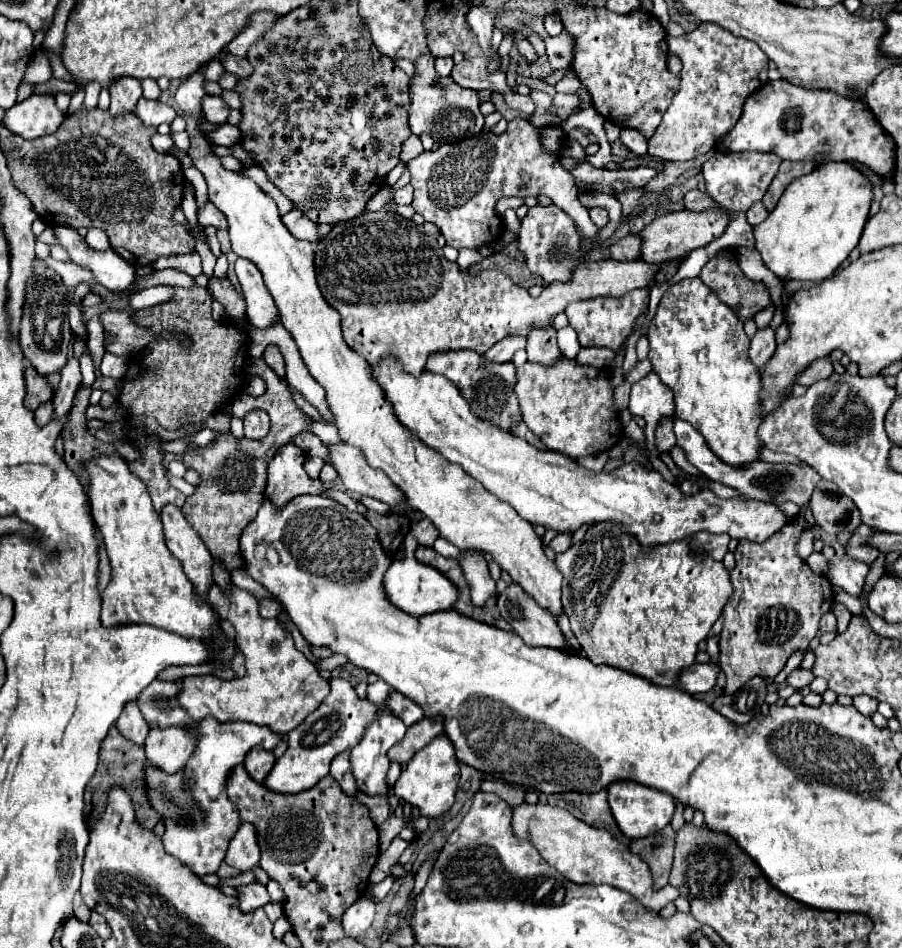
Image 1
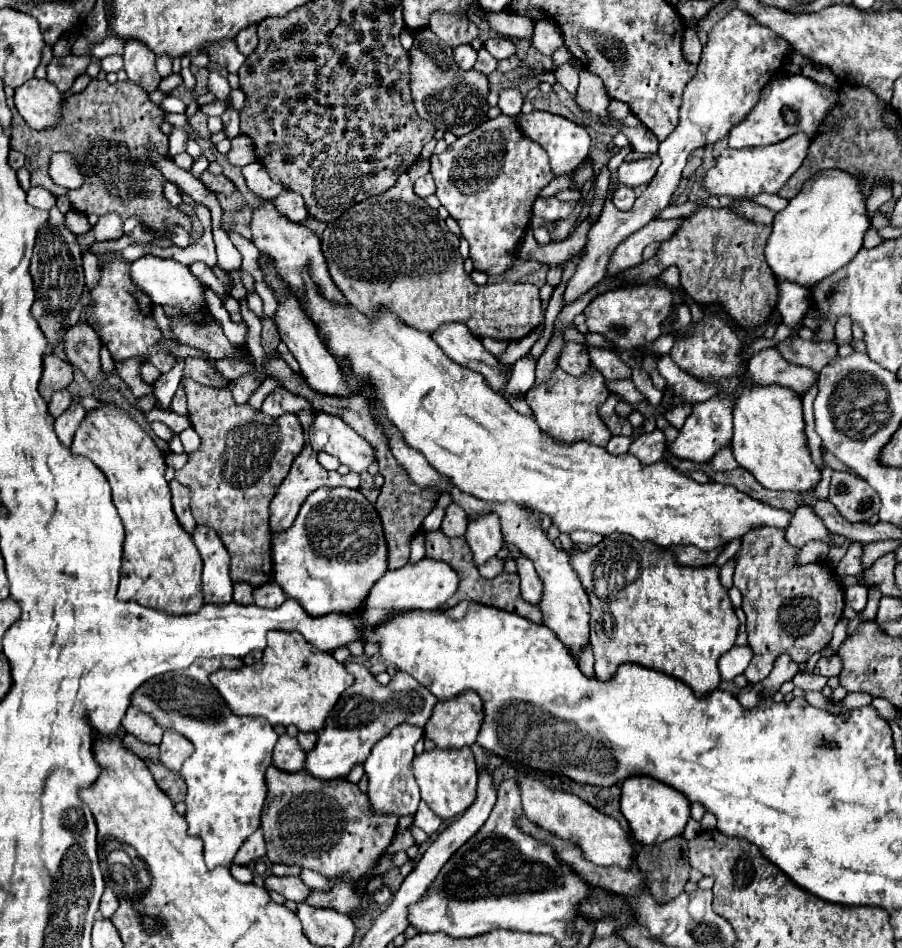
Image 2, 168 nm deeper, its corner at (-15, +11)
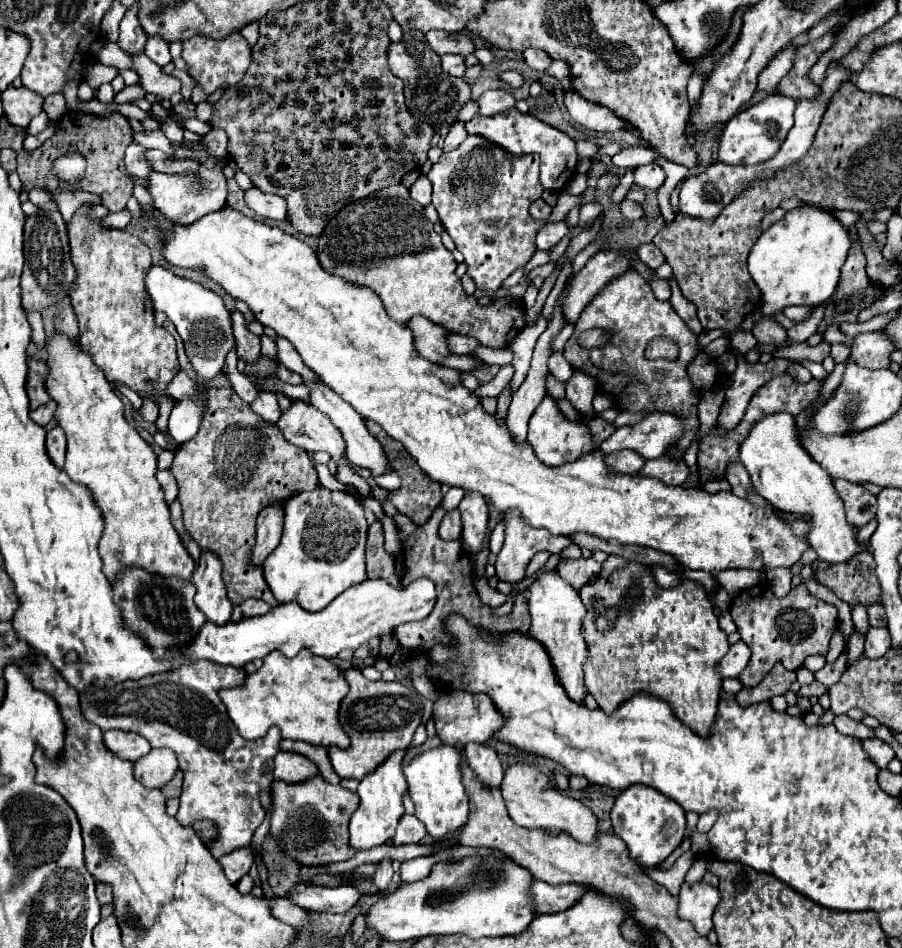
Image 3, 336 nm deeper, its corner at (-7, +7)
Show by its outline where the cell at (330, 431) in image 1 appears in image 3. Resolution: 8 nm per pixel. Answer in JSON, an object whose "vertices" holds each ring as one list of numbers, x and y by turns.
{"vertices":[[260,392,260,396,250,406,262,420,266,420,270,424,276,424,280,420,280,416,282,416,276,394,272,394,272,392]]}

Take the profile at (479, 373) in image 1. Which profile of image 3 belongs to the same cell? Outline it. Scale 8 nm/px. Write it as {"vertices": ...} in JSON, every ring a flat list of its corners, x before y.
{"vertices":[[414,316,408,322,408,328,414,332,416,350,420,350,420,356,432,362,442,362,444,358,452,356,452,350,448,346,450,332,444,326,434,324,424,316]]}

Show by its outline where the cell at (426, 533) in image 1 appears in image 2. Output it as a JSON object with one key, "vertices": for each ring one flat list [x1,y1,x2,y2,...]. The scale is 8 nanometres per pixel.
{"vertices":[[450,504,450,506,446,508,446,516,444,516,444,520,442,520,442,528,440,528,440,530,442,530,446,536,450,536,450,538,454,538,454,536,464,536,466,524,468,524,468,516,464,516,464,510,462,510,460,506,456,506,456,504]]}

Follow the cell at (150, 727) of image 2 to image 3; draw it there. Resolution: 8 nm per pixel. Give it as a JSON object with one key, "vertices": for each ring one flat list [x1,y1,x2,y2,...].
{"vertices":[[108,730,104,732,104,744,118,756,136,762,144,754,152,750,150,742,138,736,136,732,124,732,124,730]]}

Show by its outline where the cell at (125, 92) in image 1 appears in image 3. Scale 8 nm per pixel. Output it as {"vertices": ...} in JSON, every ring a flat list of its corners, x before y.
{"vertices":[[138,4,128,8,128,12,124,14,124,18,120,22,120,38,118,38,118,46,126,54,132,54,132,56,142,54,144,52,144,44,148,40,148,36,144,36,144,30,140,28,136,12,138,12]]}

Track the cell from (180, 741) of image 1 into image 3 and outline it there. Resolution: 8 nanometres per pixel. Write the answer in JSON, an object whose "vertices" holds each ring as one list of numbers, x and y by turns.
{"vertices":[[154,748,134,764,134,776,146,788,162,788,178,770,176,754,168,748]]}

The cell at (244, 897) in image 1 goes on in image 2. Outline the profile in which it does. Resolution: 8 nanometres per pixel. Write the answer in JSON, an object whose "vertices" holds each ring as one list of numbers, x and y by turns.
{"vertices":[[270,876,266,878,266,890,276,890,294,902,304,902,312,892,298,876]]}

